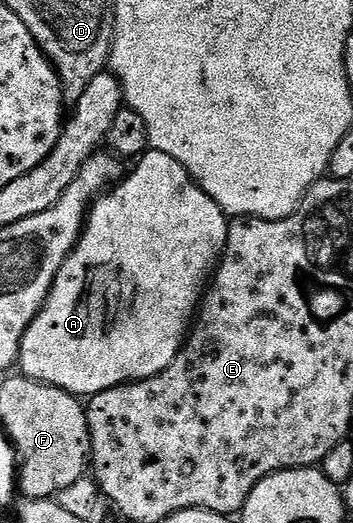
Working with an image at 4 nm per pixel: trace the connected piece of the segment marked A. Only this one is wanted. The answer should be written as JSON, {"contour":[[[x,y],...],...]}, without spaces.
{"contour":[[[149,148],[135,162],[135,165],[136,170],[133,173],[131,170],[115,188],[105,192],[91,206],[79,240],[62,263],[44,305],[36,312],[36,317],[26,327],[20,339],[18,369],[23,376],[47,385],[53,385],[81,399],[87,399],[96,393],[113,389],[119,385],[130,385],[134,381],[145,381],[154,375],[158,375],[166,367],[170,367],[170,363],[178,355],[180,346],[184,344],[185,336],[190,329],[190,322],[193,320],[202,300],[202,294],[209,284],[210,274],[215,270],[220,255],[224,252],[229,218],[226,216],[224,209],[218,207],[218,203],[214,203],[214,199],[210,199],[210,195],[206,195],[206,191],[202,191],[196,186],[192,176],[182,167],[182,163],[178,163],[178,159],[170,159],[170,155]]]}

